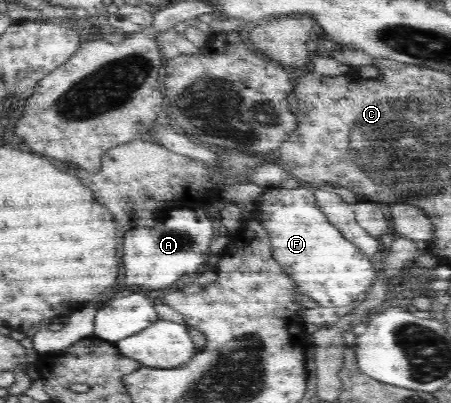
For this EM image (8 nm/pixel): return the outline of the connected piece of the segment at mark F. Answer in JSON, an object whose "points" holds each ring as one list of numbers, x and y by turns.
{"points":[[313,187,267,188,261,195,255,215,260,215,262,225,269,233,272,244,271,255,283,267,284,273,295,284,299,293,311,297,323,307,343,307,356,304,357,297,364,297,376,278,376,271,369,258,353,243,349,242,341,231,337,230,317,206]]}

